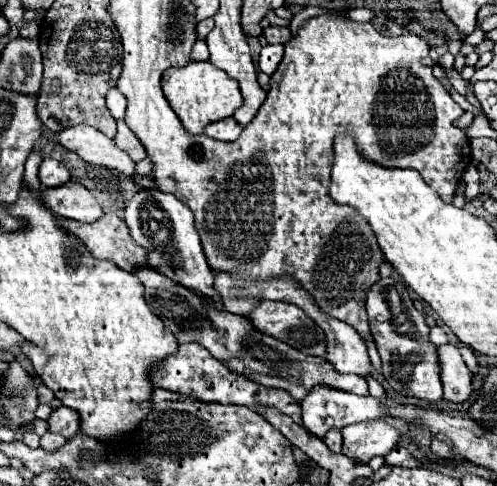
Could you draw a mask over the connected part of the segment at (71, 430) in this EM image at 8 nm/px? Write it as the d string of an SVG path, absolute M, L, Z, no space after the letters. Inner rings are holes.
M69 407L55 409L47 423L49 423L49 431L61 433L65 439L71 439L73 435L77 435L81 427L79 413L75 413L75 409L69 409Z

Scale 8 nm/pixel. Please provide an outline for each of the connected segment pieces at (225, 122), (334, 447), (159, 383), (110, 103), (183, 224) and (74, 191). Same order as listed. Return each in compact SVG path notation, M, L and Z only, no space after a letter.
M227 117L227 119L221 119L217 123L209 123L205 127L205 133L217 141L235 141L239 135L241 135L241 127L239 123L233 119L233 117Z
M329 429L329 433L325 435L325 445L333 451L333 453L339 453L341 447L343 447L343 437L341 437L341 429Z
M181 343L177 353L165 357L165 361L159 361L157 365L153 365L149 369L149 379L155 387L169 389L169 391L175 391L175 393L181 393L181 395L189 395L189 397L195 397L195 399L201 399L201 401L207 401L207 403L215 401L215 403L221 403L221 405L225 405L225 403L227 405L229 403L245 405L253 411L277 409L277 411L289 415L297 425L301 425L301 405L287 391L261 387L255 381L247 379L245 375L229 371L223 363L213 359L211 353L205 347L201 347L197 343Z
M111 89L107 93L107 109L111 111L111 115L115 119L123 119L125 117L125 103L127 103L125 97L117 89Z
M139 189L125 205L125 223L131 231L131 237L149 251L149 265L153 265L153 269L205 297L211 297L215 305L223 309L217 291L213 289L213 273L205 261L193 213L187 205L183 205L171 193L163 193L159 189Z
M75 181L55 189L45 189L41 199L53 213L67 219L77 219L81 223L93 223L103 215L103 209L93 193Z

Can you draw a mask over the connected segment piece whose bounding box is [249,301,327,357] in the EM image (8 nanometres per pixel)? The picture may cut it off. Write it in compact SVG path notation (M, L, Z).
M261 301L249 315L255 329L285 341L305 355L325 357L325 331L297 305L283 301Z

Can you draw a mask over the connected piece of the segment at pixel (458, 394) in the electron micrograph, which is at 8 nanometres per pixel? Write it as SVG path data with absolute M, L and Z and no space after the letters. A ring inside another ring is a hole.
M445 343L437 347L437 361L441 369L441 385L443 397L447 401L461 403L471 395L471 371L467 369L465 361L461 359L455 345Z

